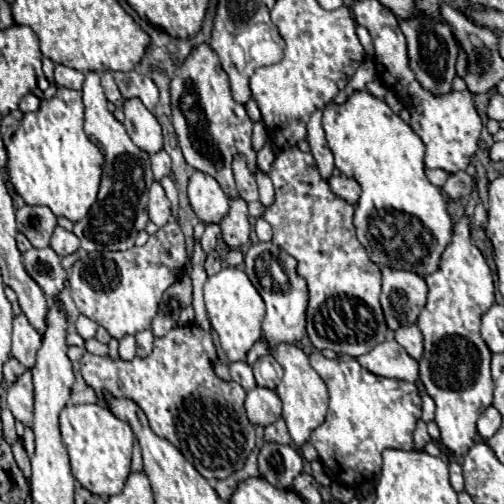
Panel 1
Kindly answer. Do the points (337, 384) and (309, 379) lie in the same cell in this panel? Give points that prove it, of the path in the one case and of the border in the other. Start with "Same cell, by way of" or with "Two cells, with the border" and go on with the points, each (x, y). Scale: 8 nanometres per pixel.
Two cells, with the border (309, 356), (310, 365), (326, 384), (329, 395), (329, 405), (325, 421), (312, 433), (310, 442)

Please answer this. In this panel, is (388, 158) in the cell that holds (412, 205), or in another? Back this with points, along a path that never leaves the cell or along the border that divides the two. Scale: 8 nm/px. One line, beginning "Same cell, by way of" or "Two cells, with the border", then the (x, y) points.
Same cell, by way of (398, 181)

